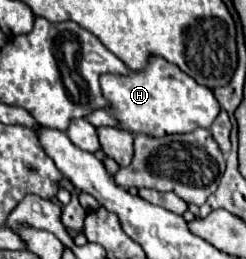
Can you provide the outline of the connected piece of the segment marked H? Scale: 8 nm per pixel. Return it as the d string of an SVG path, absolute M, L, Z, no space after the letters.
M149 56L147 66L139 72L129 72L125 76L121 74L103 74L99 78L101 92L105 100L109 102L109 112L117 120L117 128L131 134L145 134L151 138L161 138L165 134L183 134L193 132L195 128L209 128L213 120L217 118L217 112L221 110L219 102L215 100L213 92L207 86L197 84L189 74L179 70L175 64L167 62L161 56Z

